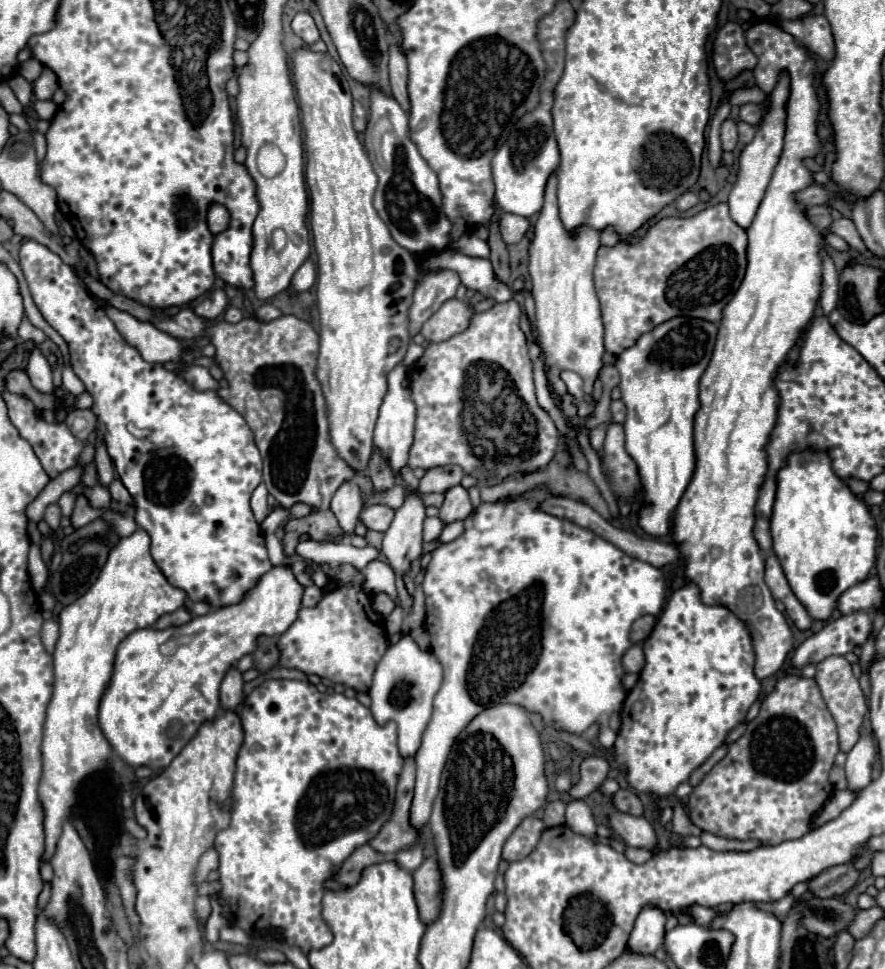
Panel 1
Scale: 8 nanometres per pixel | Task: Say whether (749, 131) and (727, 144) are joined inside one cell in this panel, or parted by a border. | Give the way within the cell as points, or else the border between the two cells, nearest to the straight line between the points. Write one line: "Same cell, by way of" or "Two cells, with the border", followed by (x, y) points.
Two cells, with the border (737, 120), (738, 140), (740, 145)

